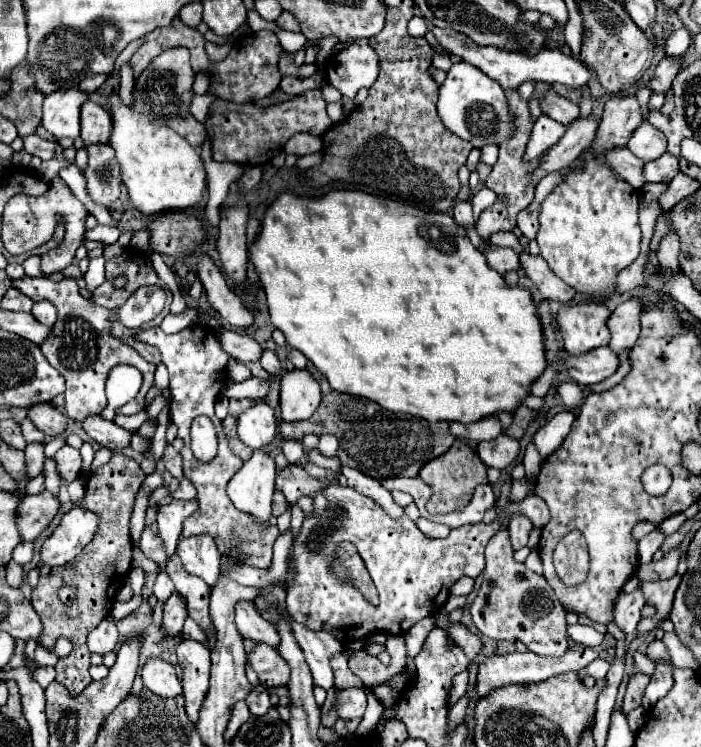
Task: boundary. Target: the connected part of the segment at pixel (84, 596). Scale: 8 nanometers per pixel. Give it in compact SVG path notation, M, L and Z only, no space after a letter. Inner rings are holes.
M115 453L109 463L93 471L85 481L87 483L85 495L77 503L77 507L93 511L99 517L97 535L91 539L87 547L83 547L83 551L75 559L71 559L61 567L53 567L49 575L39 577L39 585L33 589L31 605L35 607L43 623L41 643L45 647L53 647L53 643L59 637L67 637L73 643L73 651L67 657L61 657L59 663L55 665L57 669L55 681L61 683L73 697L81 695L85 687L91 683L91 675L89 675L91 663L89 663L89 649L85 645L85 637L101 619L109 615L115 595L125 585L125 579L131 571L133 545L129 539L129 517L131 517L135 493L143 479L145 473L141 471L139 463L133 457L121 453ZM65 583L77 587L77 599L73 599L71 607L65 607L65 603L57 599L57 587Z

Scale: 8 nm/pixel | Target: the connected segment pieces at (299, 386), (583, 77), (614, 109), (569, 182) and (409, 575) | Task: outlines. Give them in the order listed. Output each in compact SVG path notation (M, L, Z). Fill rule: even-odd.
M291 371L281 379L279 407L283 421L309 419L319 407L321 391L319 383L309 375L309 371Z
M433 27L433 35L435 35L437 43L441 43L441 47L447 49L451 55L479 67L491 79L499 81L505 93L515 91L527 79L545 81L545 83L563 83L567 87L579 87L579 89L585 87L589 83L589 79L591 79L591 71L587 69L587 65L583 65L577 57L561 53L557 47L547 47L547 49L539 51L535 57L527 57L525 53L519 53L519 51L503 51L503 49L495 49L495 47L479 47L467 35L461 35L457 31L445 31L445 29L439 29L439 27Z
M629 93L613 95L605 103L603 119L599 123L591 151L605 153L611 147L625 145L629 135L637 129L641 121L643 121L643 115L635 95L629 95Z
M591 151L581 157L579 165L541 203L537 243L557 277L575 291L607 299L615 291L615 275L639 257L639 193Z
M329 483L325 489L321 489L313 497L313 513L305 515L305 521L301 525L299 535L295 537L291 545L291 559L289 565L293 567L291 571L291 581L287 587L287 607L289 613L299 621L301 625L309 629L319 629L319 631L331 631L340 642L343 643L349 638L353 641L367 639L375 633L385 633L385 635L405 635L417 621L437 613L447 597L451 585L461 579L463 575L467 577L477 577L483 567L485 567L485 557L483 549L489 543L489 539L497 533L501 521L495 519L491 525L487 523L477 523L477 525L463 525L457 529L451 529L451 533L445 539L431 539L425 537L417 525L403 515L403 519L391 519L377 503L367 499L365 495L359 495L351 487L343 487L339 483ZM341 543L355 543L361 559L374 581L379 593L379 605L371 605L357 587L349 579L341 579L333 571L333 551L341 547Z

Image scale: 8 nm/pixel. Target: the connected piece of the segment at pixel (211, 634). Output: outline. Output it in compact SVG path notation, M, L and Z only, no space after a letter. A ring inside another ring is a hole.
M177 555L169 557L169 561L167 561L167 573L169 573L171 581L175 583L175 589L187 599L189 617L195 619L195 623L207 633L209 647L215 649L217 635L215 635L215 629L213 629L213 623L211 623L211 615L209 615L211 587L203 579L197 579L193 575L189 575L183 569L183 565L181 565L181 561L179 561Z

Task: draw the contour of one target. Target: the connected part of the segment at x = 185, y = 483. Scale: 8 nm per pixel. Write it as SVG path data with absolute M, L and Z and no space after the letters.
M183 475L177 491L173 493L173 497L175 497L175 499L193 499L195 495L197 495L197 491L195 491L193 483L189 483L189 479L185 479L185 475Z

